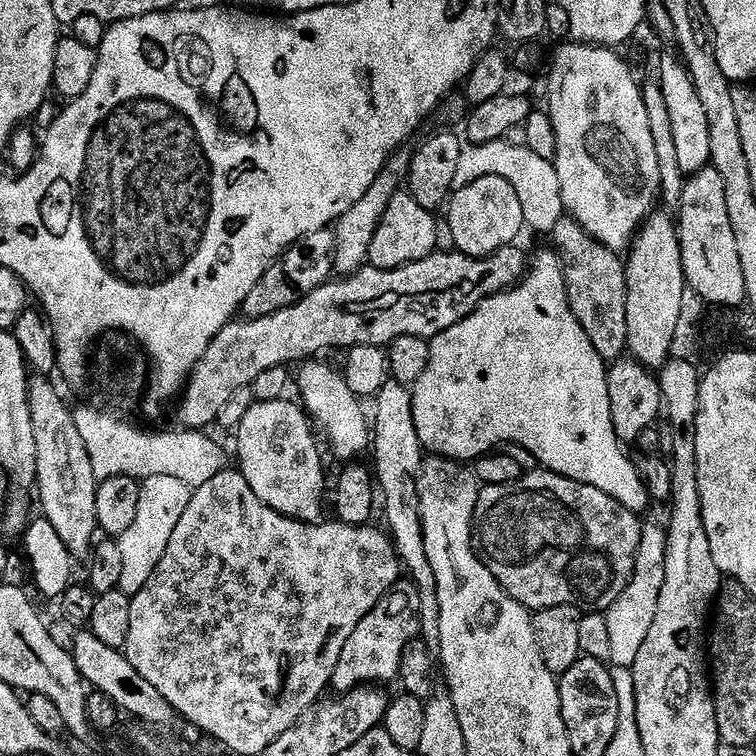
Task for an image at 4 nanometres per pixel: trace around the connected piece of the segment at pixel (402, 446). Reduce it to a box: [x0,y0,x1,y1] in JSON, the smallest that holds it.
[374,378,440,646]

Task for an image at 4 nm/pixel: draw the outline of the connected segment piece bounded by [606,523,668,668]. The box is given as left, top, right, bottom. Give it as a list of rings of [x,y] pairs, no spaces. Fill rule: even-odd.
[[[643,525],[646,540],[640,540],[642,554],[636,555],[638,576],[634,578],[634,586],[626,590],[626,596],[619,596],[613,603],[614,610],[606,610],[610,626],[610,664],[612,668],[631,668],[636,650],[646,642],[646,634],[650,634],[650,625],[654,623],[654,613],[658,610],[658,586],[662,586],[662,550],[666,550],[668,538],[662,538],[665,529],[661,525]]]

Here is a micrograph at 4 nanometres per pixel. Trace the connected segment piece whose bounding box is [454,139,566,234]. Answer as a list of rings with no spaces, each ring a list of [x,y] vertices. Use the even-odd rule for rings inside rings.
[[[503,139],[465,147],[458,162],[458,174],[454,174],[456,188],[464,188],[470,182],[487,176],[506,178],[506,182],[514,186],[514,194],[518,194],[518,202],[522,202],[525,225],[536,232],[550,234],[554,226],[558,226],[558,222],[566,216],[562,192],[558,186],[556,165],[552,160],[534,154],[534,150],[530,150],[523,143],[508,143],[507,139]]]

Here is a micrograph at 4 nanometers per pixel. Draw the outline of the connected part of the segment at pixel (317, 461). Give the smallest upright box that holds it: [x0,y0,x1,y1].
[234,399,325,524]

